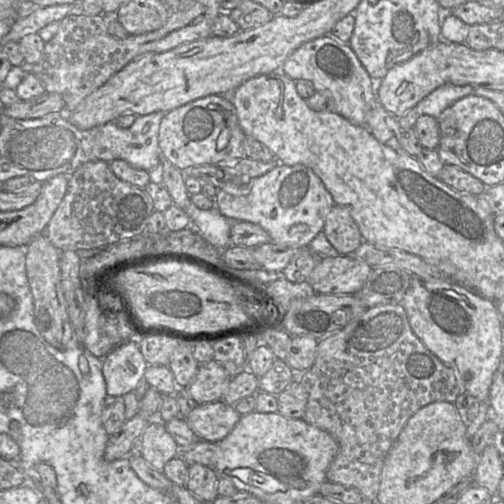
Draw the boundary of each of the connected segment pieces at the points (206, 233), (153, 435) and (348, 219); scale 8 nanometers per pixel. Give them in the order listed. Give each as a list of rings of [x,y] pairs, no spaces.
[[[190,203],[185,209],[187,214],[189,215],[192,226],[200,233],[200,235],[212,246],[217,249],[225,250],[231,246],[230,240],[230,229],[232,222],[238,221],[230,221],[226,217],[224,217],[217,208],[213,208],[211,210],[201,210],[194,203]]]
[[[158,419],[152,420],[140,436],[143,446],[141,457],[160,472],[168,461],[180,455],[180,448],[164,424]]]
[[[334,205],[325,216],[323,233],[340,255],[352,254],[363,242],[348,208]]]

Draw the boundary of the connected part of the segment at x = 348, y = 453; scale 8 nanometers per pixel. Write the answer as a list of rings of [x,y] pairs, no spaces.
[[[401,303],[385,304],[368,307],[358,318],[348,323],[342,329],[332,332],[318,340],[317,355],[313,366],[305,372],[298,374],[297,379],[305,388],[308,394],[308,401],[303,420],[313,426],[331,434],[339,445],[338,453],[330,464],[326,479],[328,482],[340,484],[346,488],[357,489],[364,499],[375,501],[379,492],[380,476],[384,465],[385,457],[398,438],[402,428],[408,419],[420,408],[438,401],[454,403],[459,393],[462,392],[462,381],[457,373],[449,366],[439,360],[414,334],[406,311]]]

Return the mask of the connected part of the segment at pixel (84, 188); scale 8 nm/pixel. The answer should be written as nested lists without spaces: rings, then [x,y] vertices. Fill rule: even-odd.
[[[89,161],[69,176],[64,198],[45,235],[59,251],[99,248],[145,234],[153,212],[153,202],[144,188],[117,178],[105,161]]]

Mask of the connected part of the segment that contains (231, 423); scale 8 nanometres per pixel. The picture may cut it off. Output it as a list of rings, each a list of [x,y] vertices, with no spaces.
[[[223,401],[197,405],[185,418],[200,441],[218,443],[239,421],[241,415]]]

